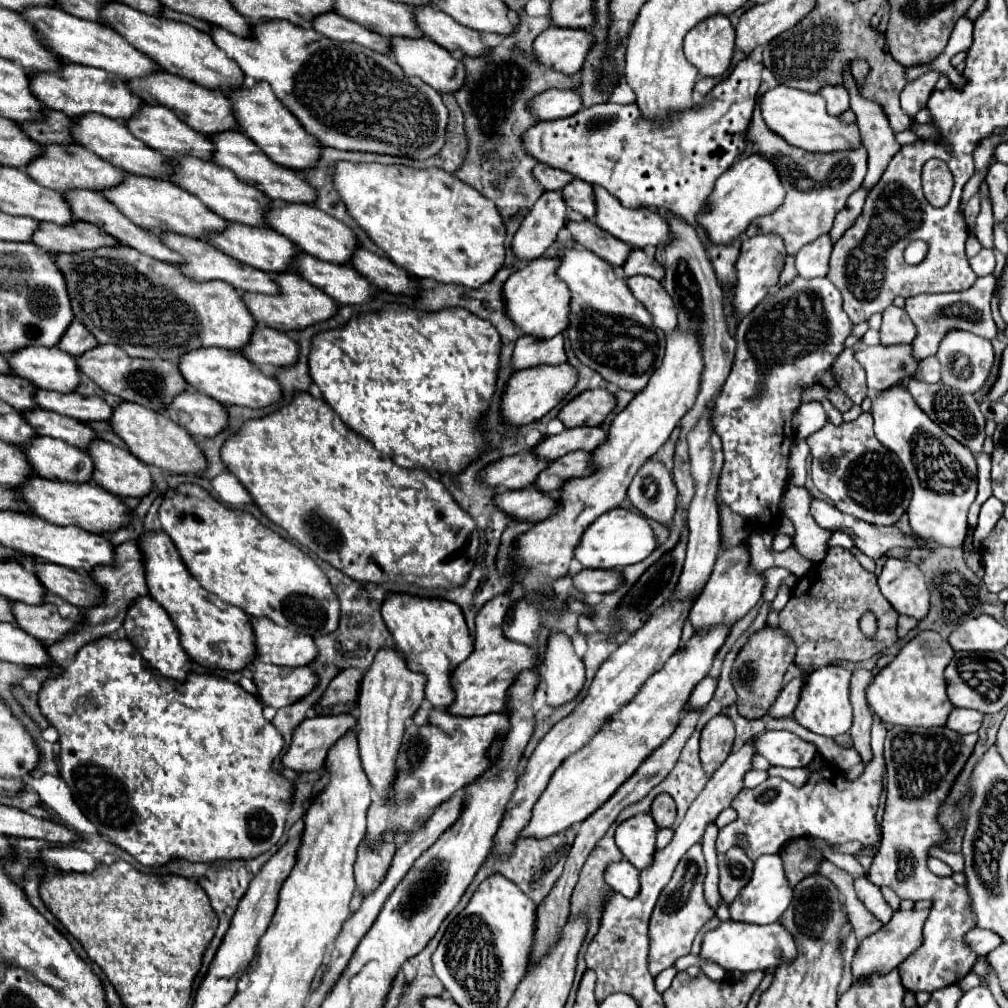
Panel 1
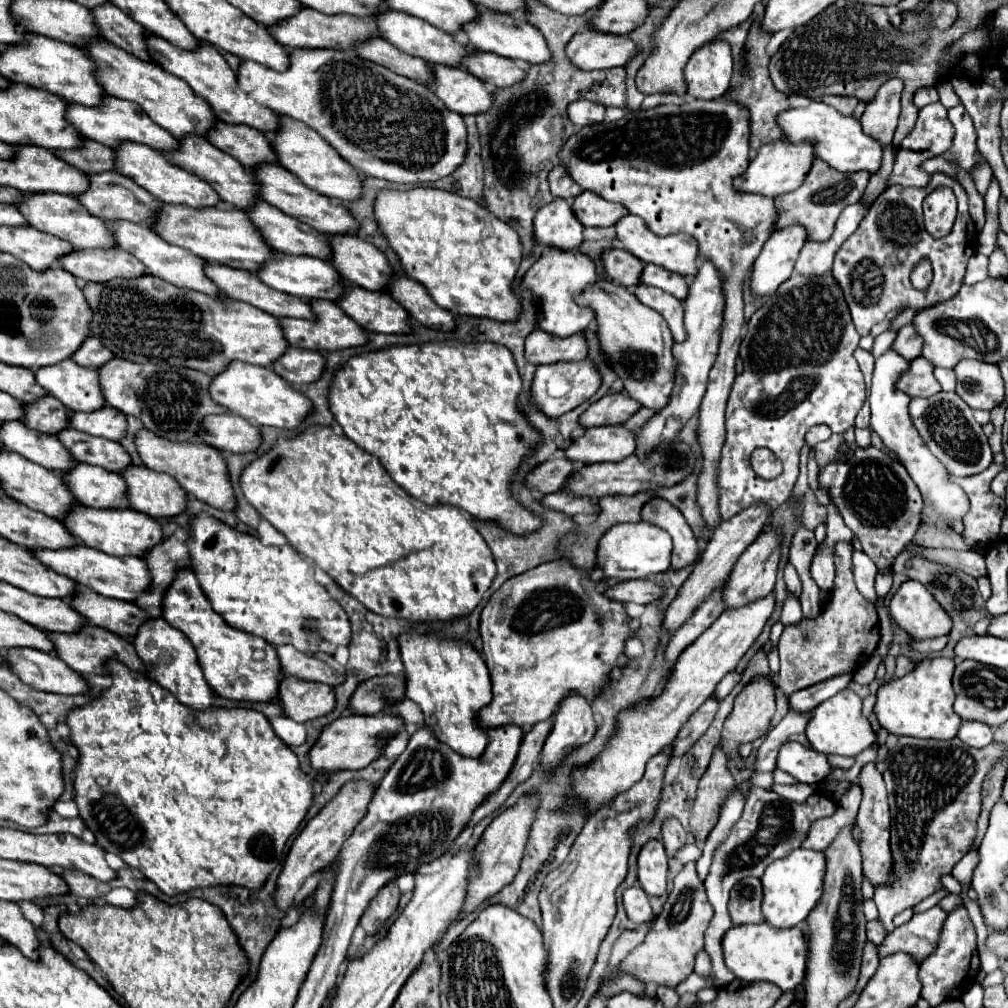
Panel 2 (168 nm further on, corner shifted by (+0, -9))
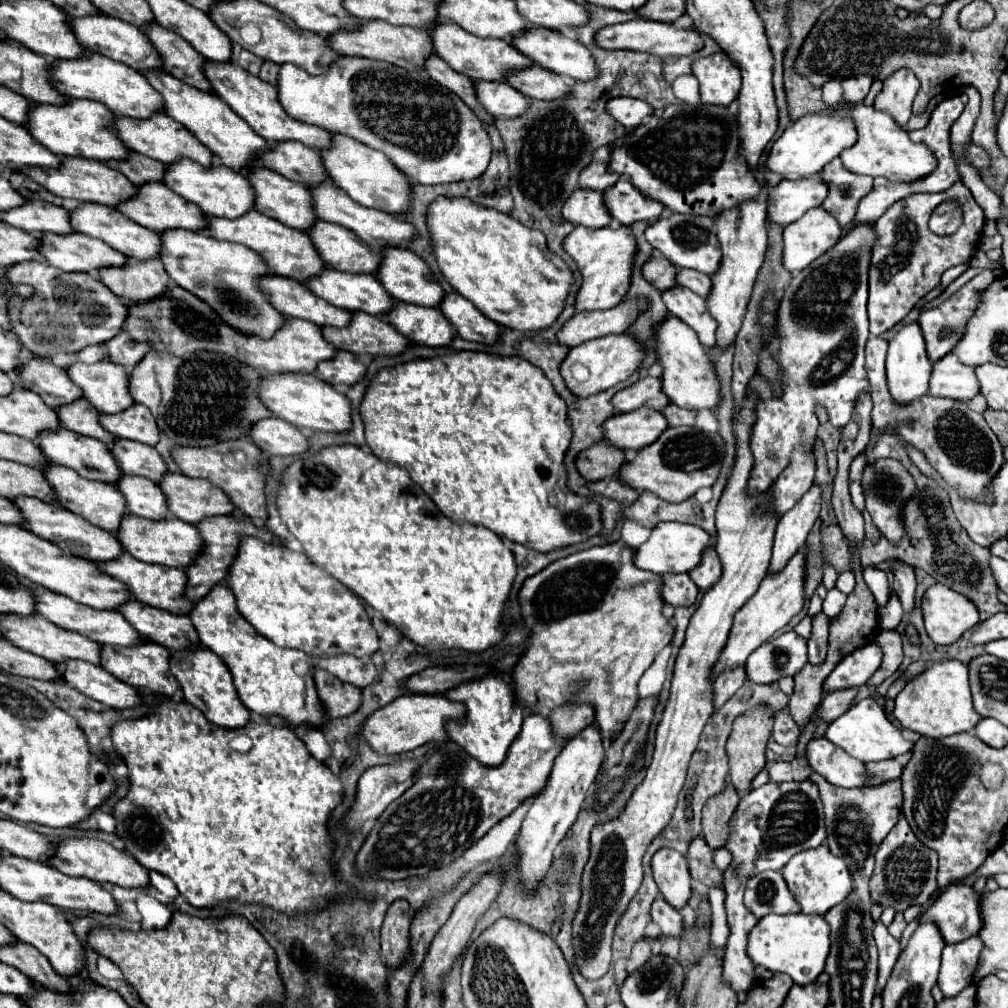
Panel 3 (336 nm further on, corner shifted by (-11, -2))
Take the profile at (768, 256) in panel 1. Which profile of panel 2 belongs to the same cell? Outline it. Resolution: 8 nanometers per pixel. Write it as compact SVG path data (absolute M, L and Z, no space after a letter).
M800 225L774 231L754 261L750 289L756 297L774 293L782 281L790 279L796 257L806 241L806 229Z

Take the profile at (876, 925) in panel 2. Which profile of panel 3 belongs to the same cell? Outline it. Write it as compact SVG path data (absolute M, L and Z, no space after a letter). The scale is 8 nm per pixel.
M883 922L875 924L875 942L879 948L879 980L877 980L877 988L875 988L877 992L875 994L881 994L889 976L891 976L891 970L897 962L901 948L899 948L899 942L887 932Z

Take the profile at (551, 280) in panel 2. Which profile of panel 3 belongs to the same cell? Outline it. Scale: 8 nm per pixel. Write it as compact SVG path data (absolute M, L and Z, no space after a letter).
M575 226L575 230L565 238L565 252L577 262L583 274L583 284L575 302L577 312L607 310L627 296L637 254L637 242L629 226L619 226L617 230L611 230L609 226L599 230Z

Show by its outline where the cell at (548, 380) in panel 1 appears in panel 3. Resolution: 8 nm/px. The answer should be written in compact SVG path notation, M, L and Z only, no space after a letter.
M617 334L617 336L603 336L595 338L587 344L571 348L569 356L561 364L561 374L565 378L567 388L577 396L591 396L597 392L603 392L623 380L627 380L643 362L647 350L639 344L635 336L629 334Z

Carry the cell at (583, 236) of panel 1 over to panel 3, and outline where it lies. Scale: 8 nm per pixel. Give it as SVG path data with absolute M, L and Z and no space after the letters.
M653 256L653 260L649 260L645 266L643 266L643 276L647 282L651 282L657 290L665 292L665 290L671 290L677 286L677 280L675 280L675 272L677 268L665 260L663 256Z

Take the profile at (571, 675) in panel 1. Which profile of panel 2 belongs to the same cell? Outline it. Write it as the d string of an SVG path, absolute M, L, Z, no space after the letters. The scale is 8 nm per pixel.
M568 693L560 701L552 719L554 725L542 749L542 765L546 769L552 769L572 747L590 741L596 731L590 703L576 693Z

